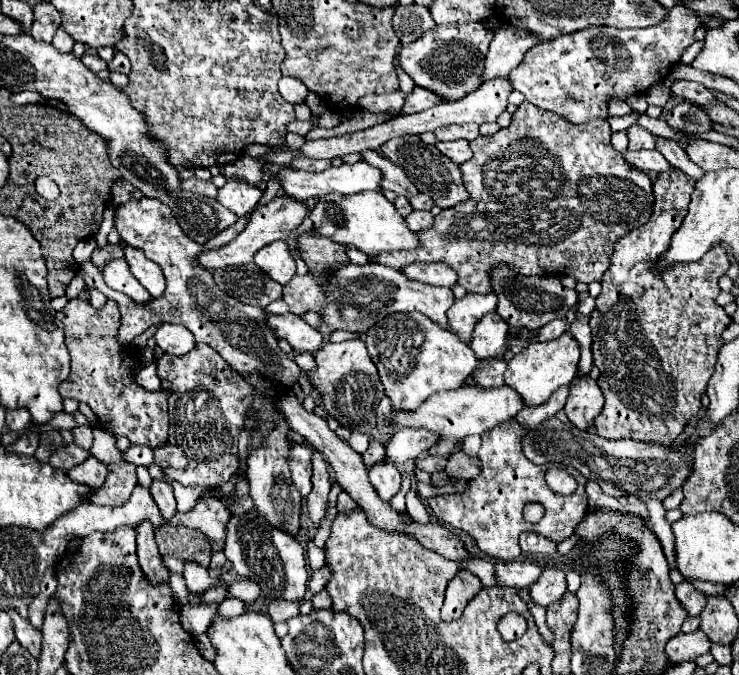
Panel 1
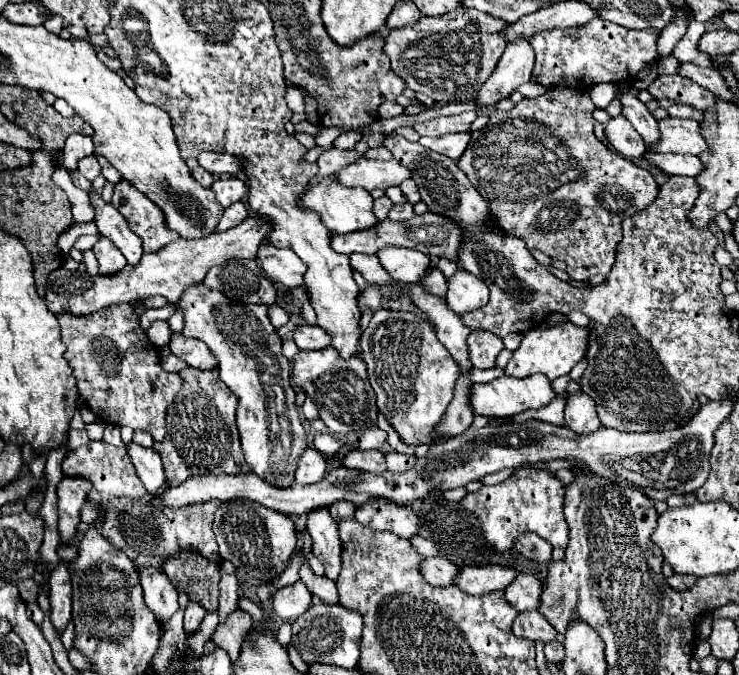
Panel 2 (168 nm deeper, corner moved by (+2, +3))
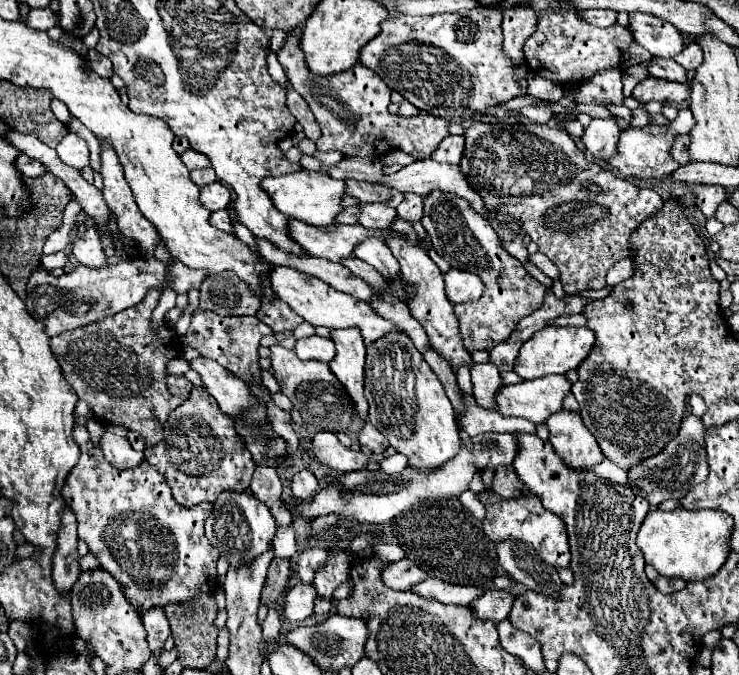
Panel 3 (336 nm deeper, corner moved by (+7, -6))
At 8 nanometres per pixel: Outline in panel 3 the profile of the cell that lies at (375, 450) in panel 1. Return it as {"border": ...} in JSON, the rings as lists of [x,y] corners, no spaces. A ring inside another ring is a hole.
{"border":[[[369,422],[359,432],[359,444],[367,446],[375,456],[381,456],[383,450],[389,446],[387,438],[377,428],[373,428],[373,424],[369,424]]]}

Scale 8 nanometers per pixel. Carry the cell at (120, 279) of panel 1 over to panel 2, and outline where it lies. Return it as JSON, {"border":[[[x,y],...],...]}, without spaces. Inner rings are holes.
{"border":[[[102,237],[94,249],[96,253],[96,259],[100,263],[100,275],[110,275],[110,273],[118,273],[118,269],[124,269],[126,267],[126,261],[124,261],[124,255],[118,251],[118,247],[108,239],[108,237]]]}

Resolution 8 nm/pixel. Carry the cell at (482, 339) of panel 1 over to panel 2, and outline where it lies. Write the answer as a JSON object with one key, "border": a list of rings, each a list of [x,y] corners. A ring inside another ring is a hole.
{"border":[[[474,329],[468,337],[470,363],[478,369],[492,369],[498,353],[504,349],[502,339],[490,331]]]}

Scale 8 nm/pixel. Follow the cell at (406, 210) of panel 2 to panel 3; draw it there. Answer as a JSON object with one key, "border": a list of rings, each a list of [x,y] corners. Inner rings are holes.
{"border":[[[357,204],[359,206],[359,224],[365,228],[385,230],[397,216],[397,212],[389,206],[381,204]]]}

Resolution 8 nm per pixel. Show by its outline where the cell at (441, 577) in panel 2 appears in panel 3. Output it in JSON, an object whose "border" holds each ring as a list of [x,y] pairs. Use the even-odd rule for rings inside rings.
{"border":[[[407,558],[387,564],[381,572],[381,580],[385,580],[385,586],[391,586],[393,590],[409,590],[413,584],[425,580],[425,576],[427,574]]]}

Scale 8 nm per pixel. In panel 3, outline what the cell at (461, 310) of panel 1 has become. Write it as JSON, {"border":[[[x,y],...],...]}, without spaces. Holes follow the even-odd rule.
{"border":[[[451,268],[449,272],[443,274],[443,278],[445,278],[447,298],[453,304],[477,300],[483,294],[483,282],[481,282],[481,278],[477,274]]]}

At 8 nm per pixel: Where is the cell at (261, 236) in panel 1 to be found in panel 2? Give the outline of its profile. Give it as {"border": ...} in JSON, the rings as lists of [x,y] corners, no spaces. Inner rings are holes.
{"border":[[[248,217],[230,231],[212,233],[202,239],[178,239],[160,249],[158,253],[144,253],[138,265],[126,265],[116,275],[90,277],[84,269],[68,271],[60,267],[48,277],[48,289],[44,301],[52,313],[70,311],[80,315],[100,311],[120,301],[132,303],[136,299],[146,299],[152,295],[162,295],[168,299],[168,303],[176,303],[188,285],[200,283],[204,279],[210,267],[230,259],[254,259],[258,247],[264,241],[266,241],[266,221],[258,221],[258,217]]]}

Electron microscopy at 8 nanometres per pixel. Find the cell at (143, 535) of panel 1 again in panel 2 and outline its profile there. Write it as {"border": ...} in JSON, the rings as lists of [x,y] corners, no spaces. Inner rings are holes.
{"border":[[[140,569],[140,585],[146,605],[160,623],[166,623],[178,611],[178,593],[162,569]]]}

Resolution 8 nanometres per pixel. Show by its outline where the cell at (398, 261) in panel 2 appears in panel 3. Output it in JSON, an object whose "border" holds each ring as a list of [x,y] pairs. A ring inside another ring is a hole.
{"border":[[[367,238],[365,242],[361,242],[361,246],[357,246],[357,250],[353,250],[353,256],[371,264],[385,278],[393,278],[393,276],[401,274],[399,262],[393,258],[393,254],[385,246],[385,242],[379,238]]]}

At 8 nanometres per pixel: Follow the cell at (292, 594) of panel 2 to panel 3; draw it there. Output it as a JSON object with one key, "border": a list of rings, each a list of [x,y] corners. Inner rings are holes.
{"border":[[[299,584],[287,590],[283,614],[289,622],[303,622],[313,614],[317,592],[313,584]]]}

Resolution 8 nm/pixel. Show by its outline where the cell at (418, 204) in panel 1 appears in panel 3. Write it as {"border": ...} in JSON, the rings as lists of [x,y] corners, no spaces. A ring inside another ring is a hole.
{"border":[[[345,180],[345,194],[357,198],[359,202],[381,202],[389,208],[395,208],[403,202],[403,194],[399,190],[389,190],[381,184],[359,182],[359,180]]]}

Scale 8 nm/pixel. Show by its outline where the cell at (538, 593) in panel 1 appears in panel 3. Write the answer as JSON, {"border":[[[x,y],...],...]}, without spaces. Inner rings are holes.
{"border":[[[485,590],[481,598],[473,600],[469,604],[471,612],[479,620],[491,620],[491,622],[501,622],[509,616],[513,604],[513,596],[505,590]]]}

